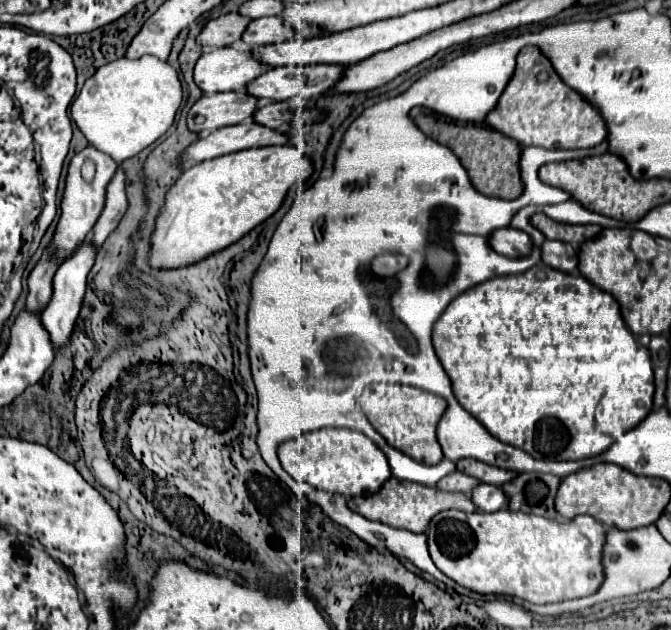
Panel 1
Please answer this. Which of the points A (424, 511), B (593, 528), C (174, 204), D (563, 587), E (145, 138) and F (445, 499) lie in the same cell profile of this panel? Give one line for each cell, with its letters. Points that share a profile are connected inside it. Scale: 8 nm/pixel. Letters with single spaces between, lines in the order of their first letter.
A F
B D
C
E

